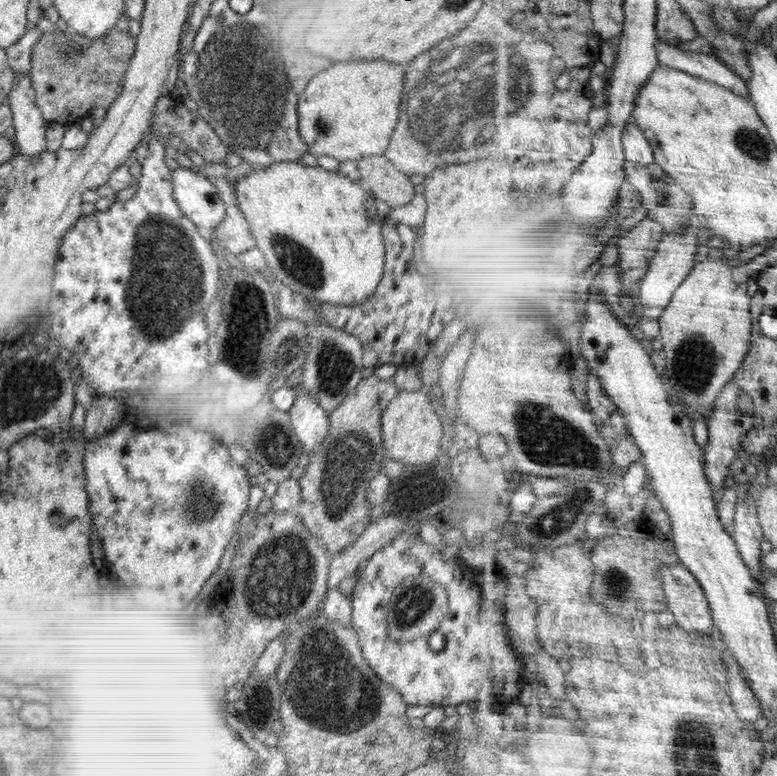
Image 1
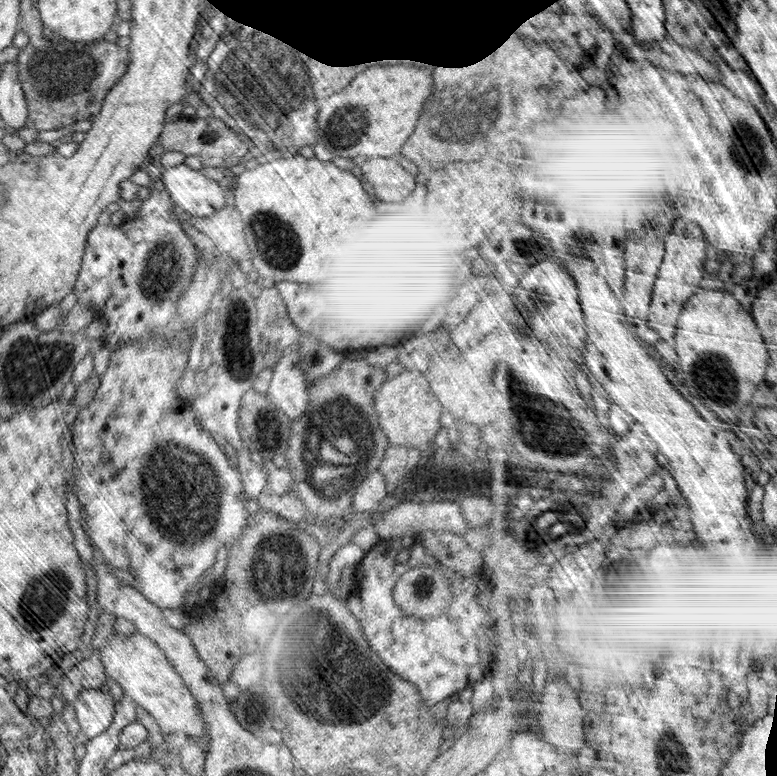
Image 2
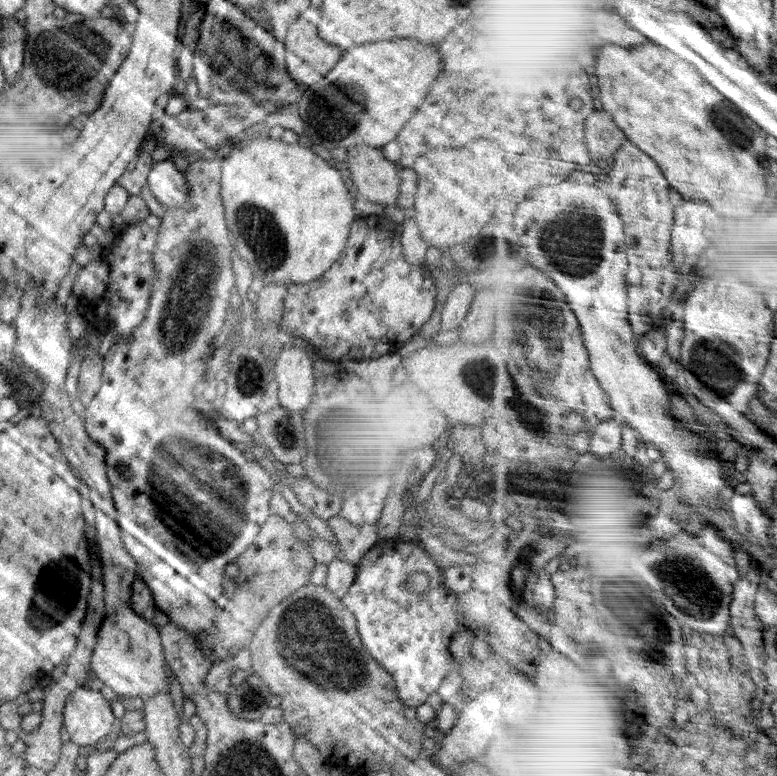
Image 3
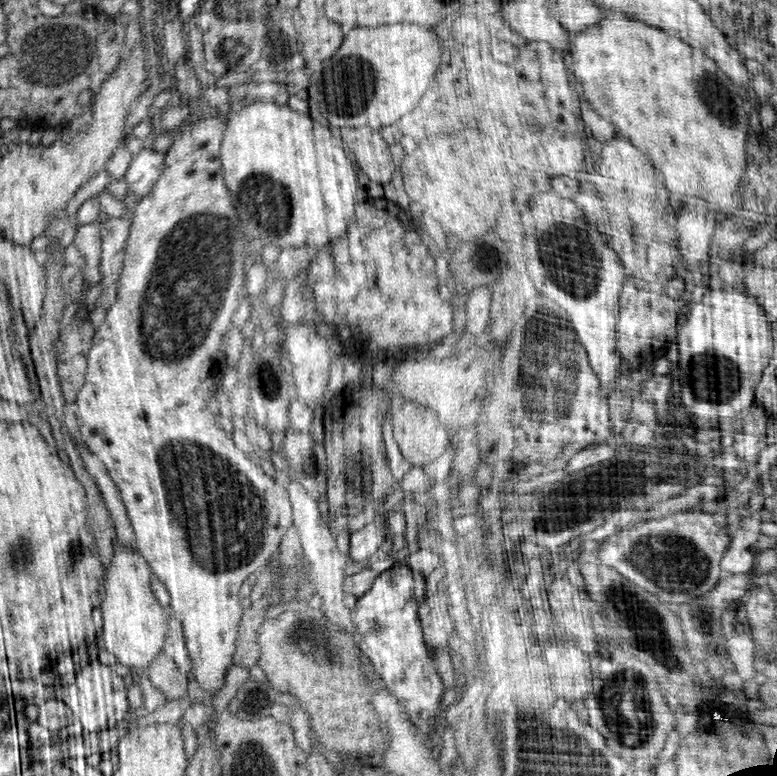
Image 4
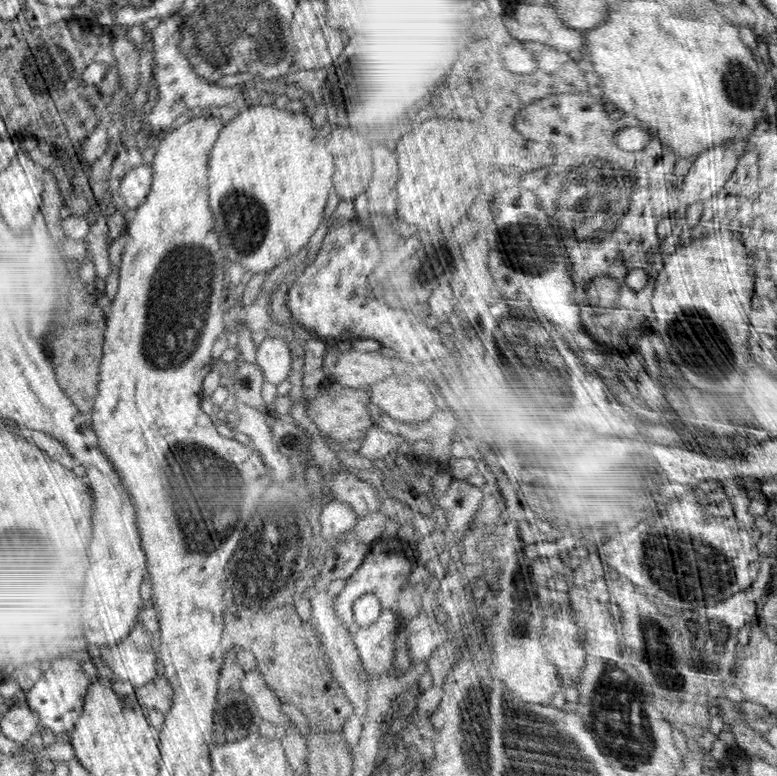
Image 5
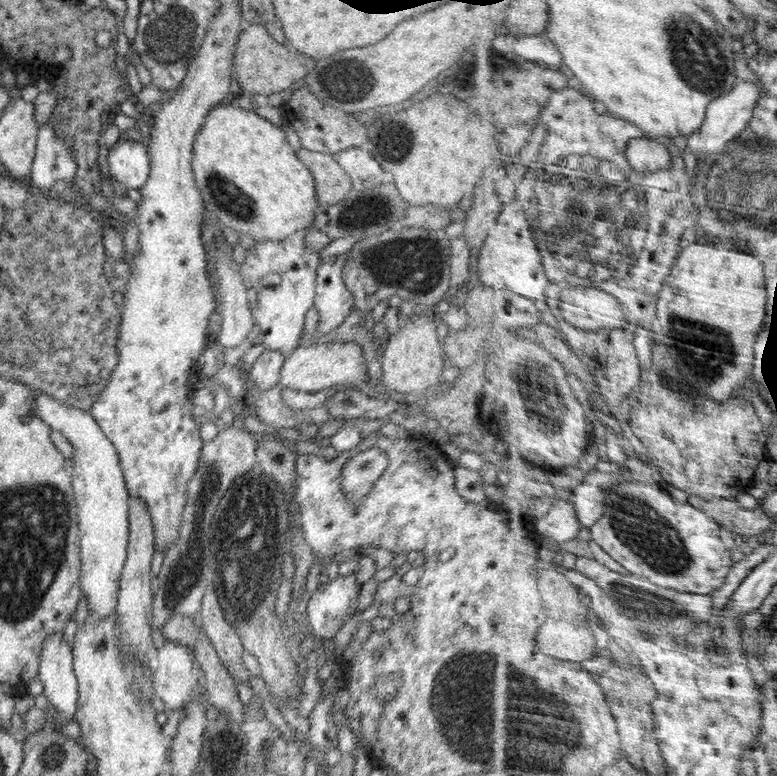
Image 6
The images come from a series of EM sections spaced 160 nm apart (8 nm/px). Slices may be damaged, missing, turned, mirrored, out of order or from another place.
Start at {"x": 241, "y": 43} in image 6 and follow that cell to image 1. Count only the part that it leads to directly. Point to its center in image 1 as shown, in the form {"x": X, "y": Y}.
{"x": 301, "y": 65}

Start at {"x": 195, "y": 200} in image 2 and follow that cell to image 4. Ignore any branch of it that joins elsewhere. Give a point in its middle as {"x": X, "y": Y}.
{"x": 144, "y": 172}

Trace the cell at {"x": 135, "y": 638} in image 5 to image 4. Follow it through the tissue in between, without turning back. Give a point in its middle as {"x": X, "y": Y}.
{"x": 165, "y": 674}

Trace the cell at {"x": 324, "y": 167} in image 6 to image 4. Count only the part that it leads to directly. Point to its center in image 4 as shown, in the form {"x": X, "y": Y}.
{"x": 372, "y": 153}

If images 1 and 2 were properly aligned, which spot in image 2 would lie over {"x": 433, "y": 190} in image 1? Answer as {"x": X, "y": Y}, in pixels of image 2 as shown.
{"x": 438, "y": 190}

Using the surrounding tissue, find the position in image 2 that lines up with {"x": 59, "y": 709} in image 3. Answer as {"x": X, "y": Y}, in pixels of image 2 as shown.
{"x": 61, "y": 698}

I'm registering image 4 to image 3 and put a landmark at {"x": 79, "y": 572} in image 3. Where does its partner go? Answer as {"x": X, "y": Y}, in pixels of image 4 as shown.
{"x": 92, "y": 557}

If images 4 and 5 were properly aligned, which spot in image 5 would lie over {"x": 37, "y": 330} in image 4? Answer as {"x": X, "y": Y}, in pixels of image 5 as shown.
{"x": 52, "y": 342}

